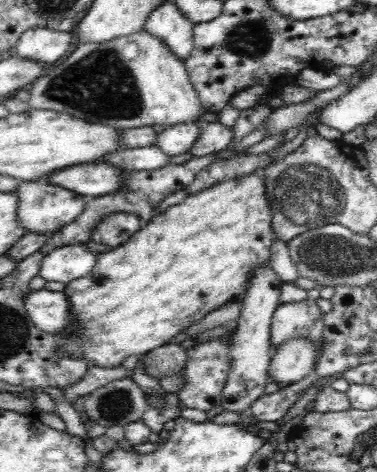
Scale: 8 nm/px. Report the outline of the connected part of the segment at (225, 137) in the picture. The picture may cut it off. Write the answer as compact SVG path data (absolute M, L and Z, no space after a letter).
M202 122L202 135L189 149L192 158L215 154L232 141L231 128L226 128L220 122Z

